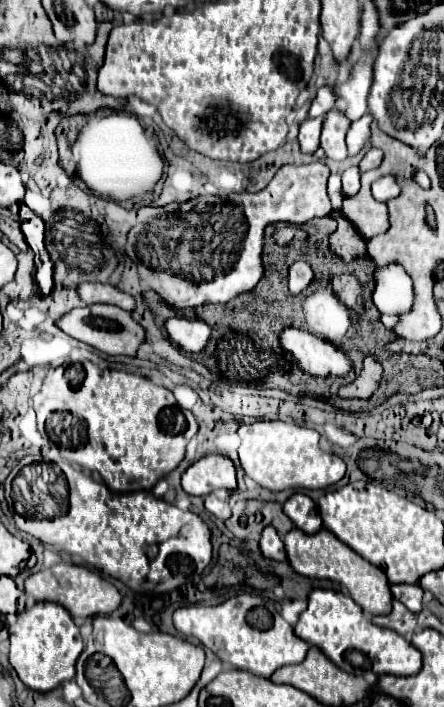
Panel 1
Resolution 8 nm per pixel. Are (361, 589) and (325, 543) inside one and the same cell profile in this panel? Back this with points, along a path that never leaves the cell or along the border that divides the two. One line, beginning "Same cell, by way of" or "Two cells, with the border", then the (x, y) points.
Same cell, by way of (348, 562)

